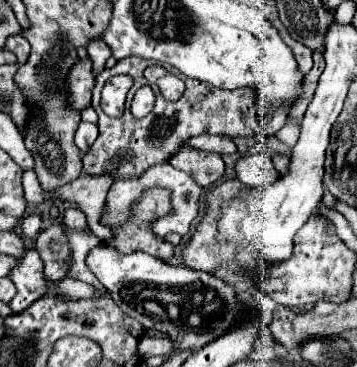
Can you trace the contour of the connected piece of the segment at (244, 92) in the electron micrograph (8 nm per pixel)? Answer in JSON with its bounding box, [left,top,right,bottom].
[83,60,287,180]

